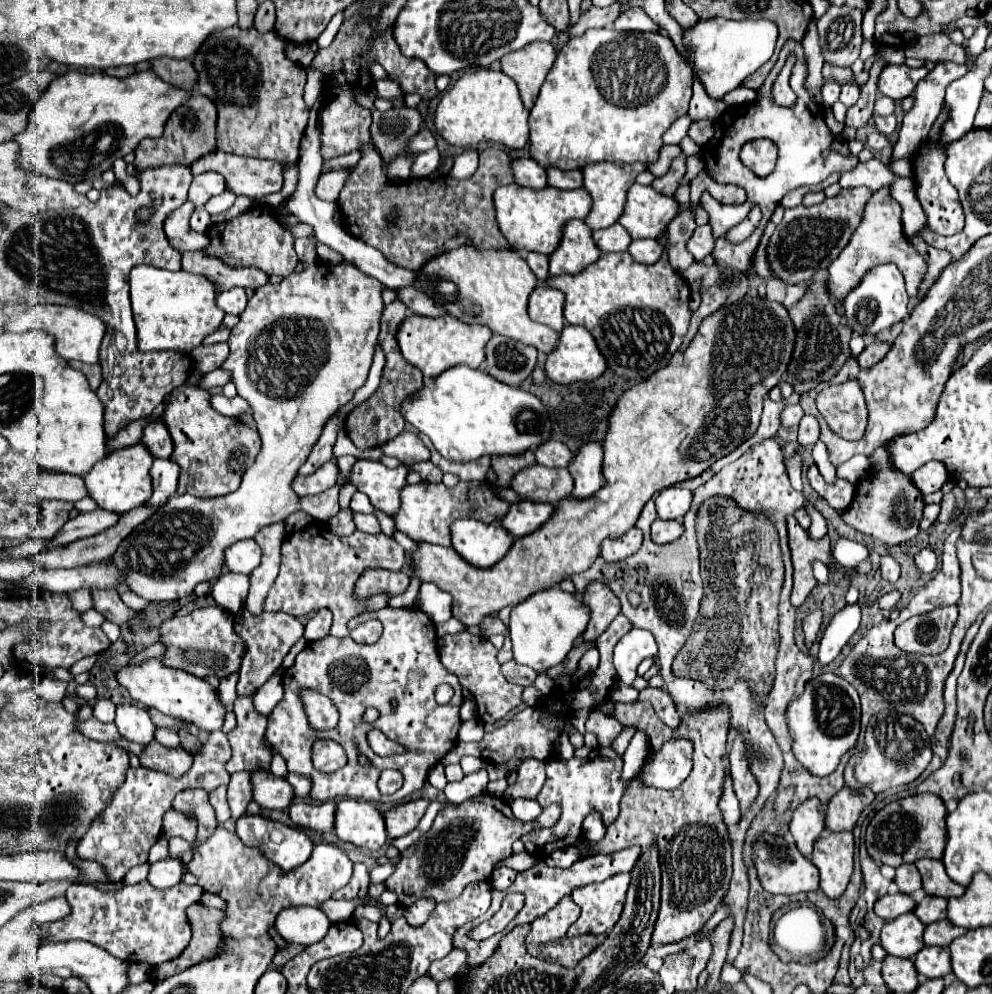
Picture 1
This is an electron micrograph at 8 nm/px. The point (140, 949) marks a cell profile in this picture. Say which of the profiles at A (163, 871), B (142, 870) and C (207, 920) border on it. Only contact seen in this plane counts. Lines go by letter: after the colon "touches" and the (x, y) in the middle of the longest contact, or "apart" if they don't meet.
A: touches (161, 889)
B: touches (135, 883)
C: touches (189, 940)

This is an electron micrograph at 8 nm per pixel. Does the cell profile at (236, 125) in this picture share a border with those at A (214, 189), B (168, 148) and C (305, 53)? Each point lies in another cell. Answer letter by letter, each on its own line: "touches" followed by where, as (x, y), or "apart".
A: apart
B: touches (216, 114)
C: touches (291, 59)

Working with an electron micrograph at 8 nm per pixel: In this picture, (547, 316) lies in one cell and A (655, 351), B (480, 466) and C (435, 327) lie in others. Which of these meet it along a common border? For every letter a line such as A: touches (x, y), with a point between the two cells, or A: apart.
A: touches (564, 298)
B: apart
C: apart

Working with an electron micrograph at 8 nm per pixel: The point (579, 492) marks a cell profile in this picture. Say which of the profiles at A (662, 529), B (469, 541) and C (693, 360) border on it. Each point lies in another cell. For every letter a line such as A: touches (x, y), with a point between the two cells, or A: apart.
A: apart
B: apart
C: touches (604, 479)

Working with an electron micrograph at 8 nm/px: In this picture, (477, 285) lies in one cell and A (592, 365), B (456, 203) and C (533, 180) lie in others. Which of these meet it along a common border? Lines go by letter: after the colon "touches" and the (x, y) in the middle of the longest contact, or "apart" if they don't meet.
A: touches (556, 345)
B: touches (462, 245)
C: apart

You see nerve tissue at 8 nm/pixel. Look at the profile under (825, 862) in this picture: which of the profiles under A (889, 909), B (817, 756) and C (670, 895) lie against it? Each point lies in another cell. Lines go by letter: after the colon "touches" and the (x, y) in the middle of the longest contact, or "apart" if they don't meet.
A: apart
B: apart
C: apart

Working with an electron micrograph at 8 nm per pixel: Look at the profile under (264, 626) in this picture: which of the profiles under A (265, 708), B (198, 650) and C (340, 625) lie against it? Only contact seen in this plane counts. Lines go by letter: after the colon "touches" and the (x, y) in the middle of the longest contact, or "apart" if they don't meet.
A: touches (263, 684)
B: touches (237, 633)
C: touches (282, 612)

